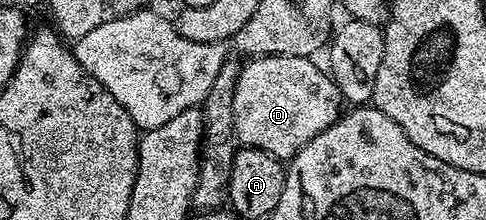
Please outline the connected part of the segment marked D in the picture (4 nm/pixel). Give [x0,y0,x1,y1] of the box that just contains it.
[234,56,344,162]

